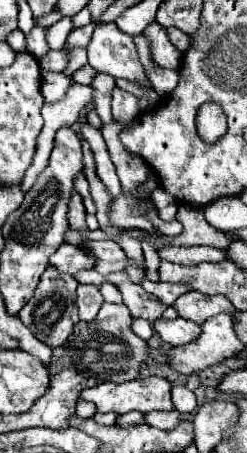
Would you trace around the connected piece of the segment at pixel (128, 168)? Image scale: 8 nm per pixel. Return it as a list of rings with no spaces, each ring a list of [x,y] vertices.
[[[113,121],[111,125],[103,127],[103,137],[105,137],[105,143],[109,147],[109,153],[111,153],[111,159],[117,167],[117,175],[121,179],[121,185],[123,185],[123,191],[129,193],[133,191],[137,185],[141,185],[145,179],[147,179],[147,173],[149,173],[149,167],[145,165],[145,161],[141,161],[137,155],[131,155],[123,149],[121,141],[119,141],[119,133],[121,129],[125,127],[125,123],[119,123],[119,121]]]

